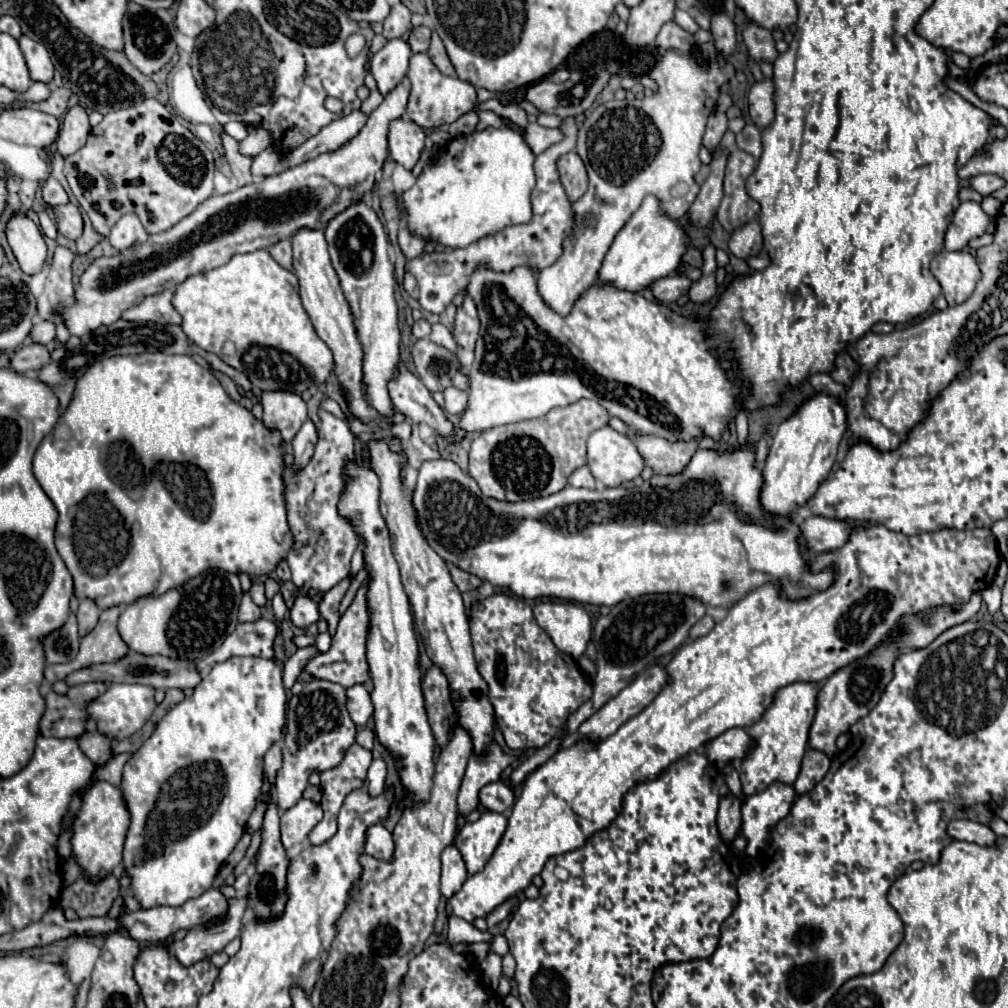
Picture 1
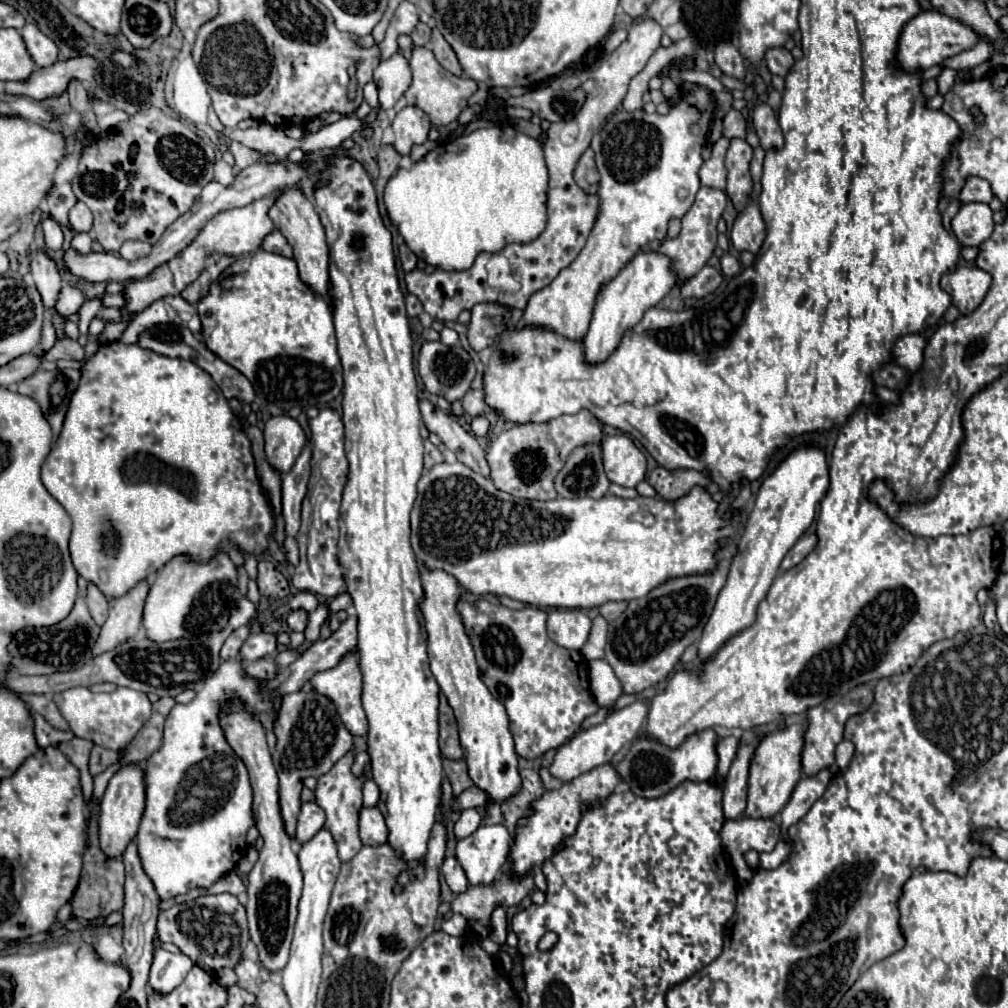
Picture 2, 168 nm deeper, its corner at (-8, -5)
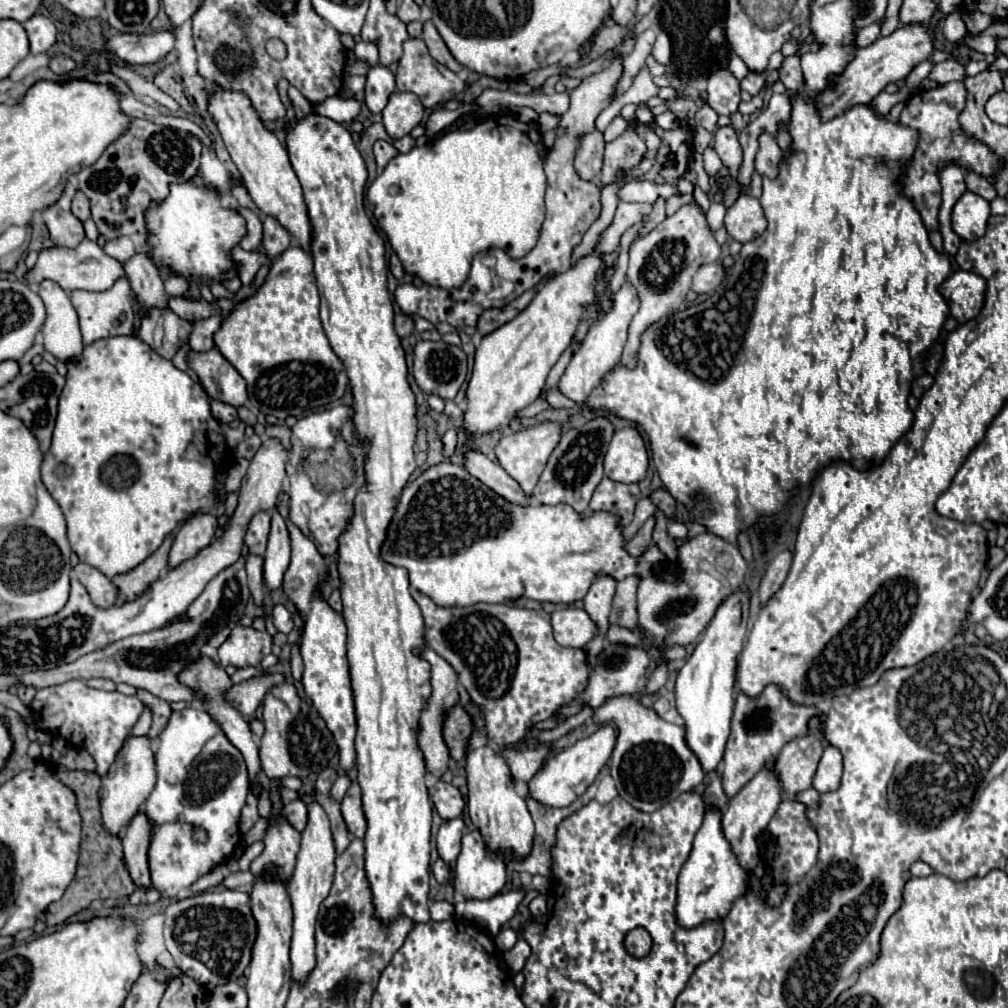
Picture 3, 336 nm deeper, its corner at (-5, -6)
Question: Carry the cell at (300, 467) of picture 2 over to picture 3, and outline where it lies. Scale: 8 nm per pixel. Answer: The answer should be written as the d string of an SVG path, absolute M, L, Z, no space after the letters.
M277 506L273 508L271 518L273 520L271 520L271 534L269 534L269 544L265 552L263 578L265 578L265 586L269 590L275 590L283 584L283 576L291 562L291 538L289 538L287 522L279 514Z

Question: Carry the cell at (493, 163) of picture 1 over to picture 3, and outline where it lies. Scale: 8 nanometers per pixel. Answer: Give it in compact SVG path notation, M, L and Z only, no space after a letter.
M513 120L513 124L483 122L473 130L447 132L425 146L415 146L407 154L397 154L369 186L367 198L405 272L419 276L431 286L453 288L465 282L477 252L501 248L511 258L521 258L535 246L545 218L545 188L547 178L537 146L527 126Z

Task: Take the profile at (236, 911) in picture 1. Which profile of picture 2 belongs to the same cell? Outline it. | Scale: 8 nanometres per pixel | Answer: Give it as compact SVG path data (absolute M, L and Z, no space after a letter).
M158 947L154 951L154 961L150 967L150 977L148 977L148 987L150 991L156 993L170 993L172 989L176 989L176 985L180 985L186 977L186 973L194 967L194 963L178 953L168 953L162 947Z

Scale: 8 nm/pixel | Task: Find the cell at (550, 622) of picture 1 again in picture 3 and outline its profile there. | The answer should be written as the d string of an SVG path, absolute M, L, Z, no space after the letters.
M563 608L551 614L551 626L557 644L583 648L597 632L593 620L583 608Z

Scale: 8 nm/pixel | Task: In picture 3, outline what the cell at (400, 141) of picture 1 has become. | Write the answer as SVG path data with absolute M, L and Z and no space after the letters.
M395 92L383 110L383 124L387 134L393 140L411 134L411 130L421 124L423 112L425 108L421 106L421 100L415 94Z

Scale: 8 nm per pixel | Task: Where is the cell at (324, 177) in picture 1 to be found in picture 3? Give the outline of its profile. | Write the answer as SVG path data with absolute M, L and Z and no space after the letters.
M239 208L239 214L247 222L247 234L239 242L243 250L259 250L261 248L261 216L249 208Z

